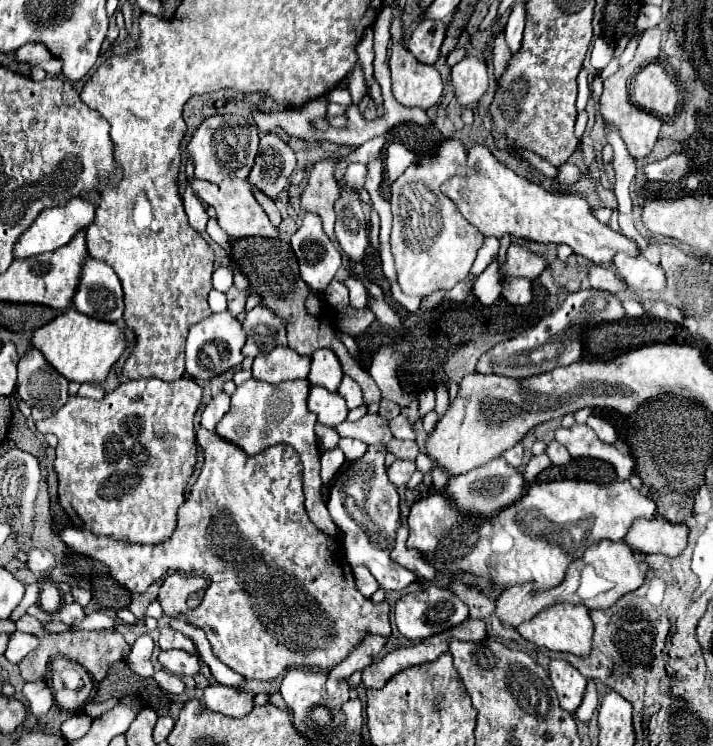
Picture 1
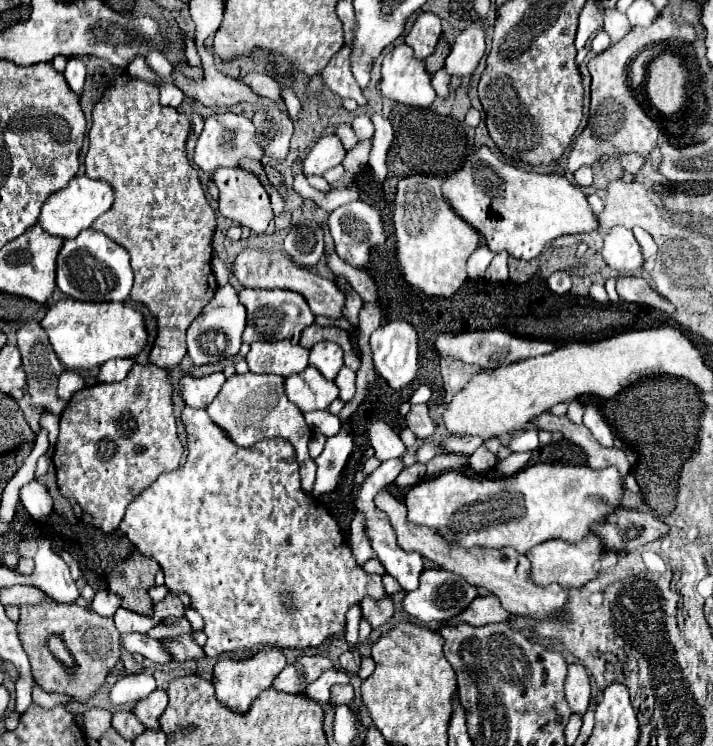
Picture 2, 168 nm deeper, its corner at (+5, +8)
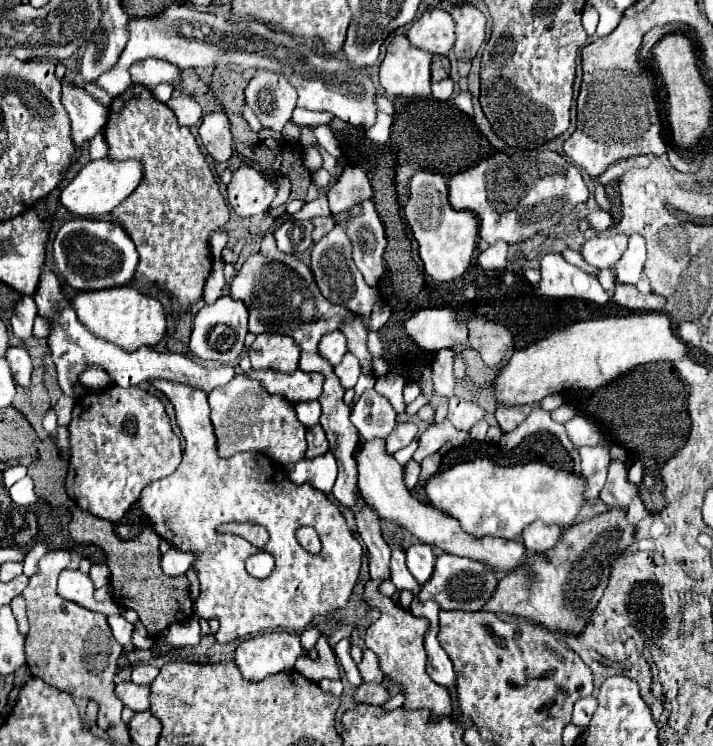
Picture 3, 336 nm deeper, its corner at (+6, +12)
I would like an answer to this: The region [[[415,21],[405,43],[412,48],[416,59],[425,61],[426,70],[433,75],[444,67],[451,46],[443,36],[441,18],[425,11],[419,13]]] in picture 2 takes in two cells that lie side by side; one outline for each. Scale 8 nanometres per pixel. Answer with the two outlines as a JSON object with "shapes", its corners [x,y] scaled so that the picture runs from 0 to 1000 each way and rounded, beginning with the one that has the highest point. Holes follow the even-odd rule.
{"shapes":[[[[597,15],[588,17],[582,28],[568,50],[568,58],[578,64],[583,79],[596,82],[621,50],[620,28],[606,16]]],[[[619,50],[610,68],[596,80],[596,91],[602,101],[607,101],[614,94],[619,94],[624,87],[626,76],[631,71],[633,62],[628,59],[626,50]]]]}

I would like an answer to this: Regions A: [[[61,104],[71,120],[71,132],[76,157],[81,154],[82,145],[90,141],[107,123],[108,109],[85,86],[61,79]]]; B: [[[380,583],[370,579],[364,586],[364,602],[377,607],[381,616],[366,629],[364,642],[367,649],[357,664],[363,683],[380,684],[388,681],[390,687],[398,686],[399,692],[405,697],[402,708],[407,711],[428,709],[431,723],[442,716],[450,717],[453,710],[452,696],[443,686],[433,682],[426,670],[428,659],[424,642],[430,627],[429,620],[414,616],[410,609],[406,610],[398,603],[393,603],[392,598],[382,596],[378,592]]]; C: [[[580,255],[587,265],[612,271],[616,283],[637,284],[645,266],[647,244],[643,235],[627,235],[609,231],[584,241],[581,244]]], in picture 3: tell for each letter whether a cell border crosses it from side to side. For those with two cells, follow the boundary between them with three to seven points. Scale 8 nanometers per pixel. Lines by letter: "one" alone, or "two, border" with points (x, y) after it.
A: one
B: two, border (367, 649), (376, 656), (378, 668), (384, 680)
C: two, border (630, 235), (626, 248), (614, 264), (613, 271)

